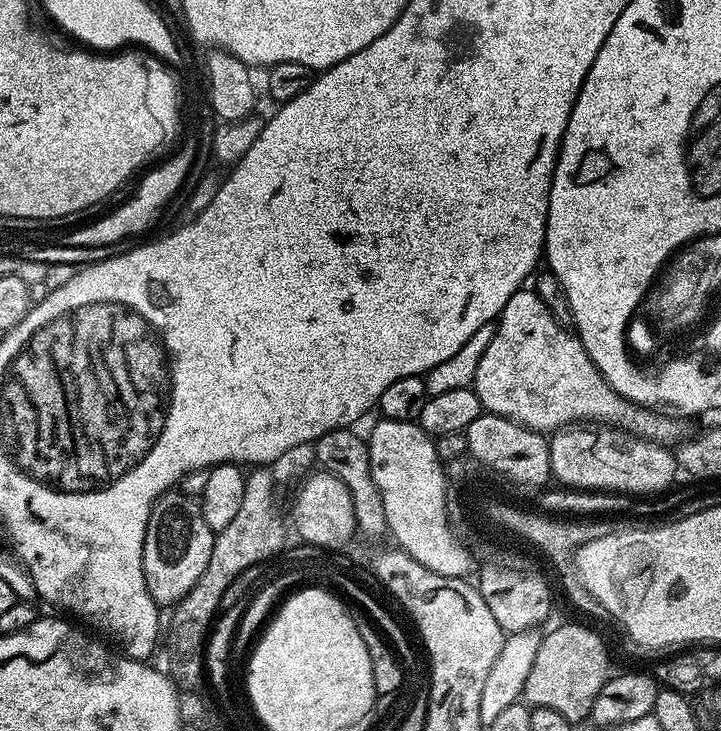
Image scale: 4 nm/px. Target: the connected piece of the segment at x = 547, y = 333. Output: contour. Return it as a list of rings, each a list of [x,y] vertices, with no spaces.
[[[534,290],[516,292],[501,310],[494,338],[490,338],[490,346],[486,346],[486,354],[482,354],[482,362],[478,362],[474,387],[481,405],[491,415],[505,416],[507,420],[515,420],[525,428],[534,428],[545,434],[587,422],[592,426],[611,426],[639,439],[653,442],[672,442],[668,440],[676,439],[679,441],[685,435],[682,421],[671,420],[670,417],[660,413],[663,411],[631,404],[627,398],[619,396],[606,383],[598,366],[594,366],[590,354],[586,354],[580,337],[575,331],[559,324],[554,314],[550,314],[546,302],[542,302],[542,298]]]

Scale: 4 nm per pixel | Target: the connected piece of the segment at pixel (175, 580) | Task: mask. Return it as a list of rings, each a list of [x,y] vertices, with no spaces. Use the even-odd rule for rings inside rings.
[[[179,490],[165,492],[152,506],[144,539],[144,577],[148,593],[157,605],[174,606],[202,578],[206,562],[210,562],[210,550],[214,534],[202,518],[200,505],[191,496],[183,496]]]

